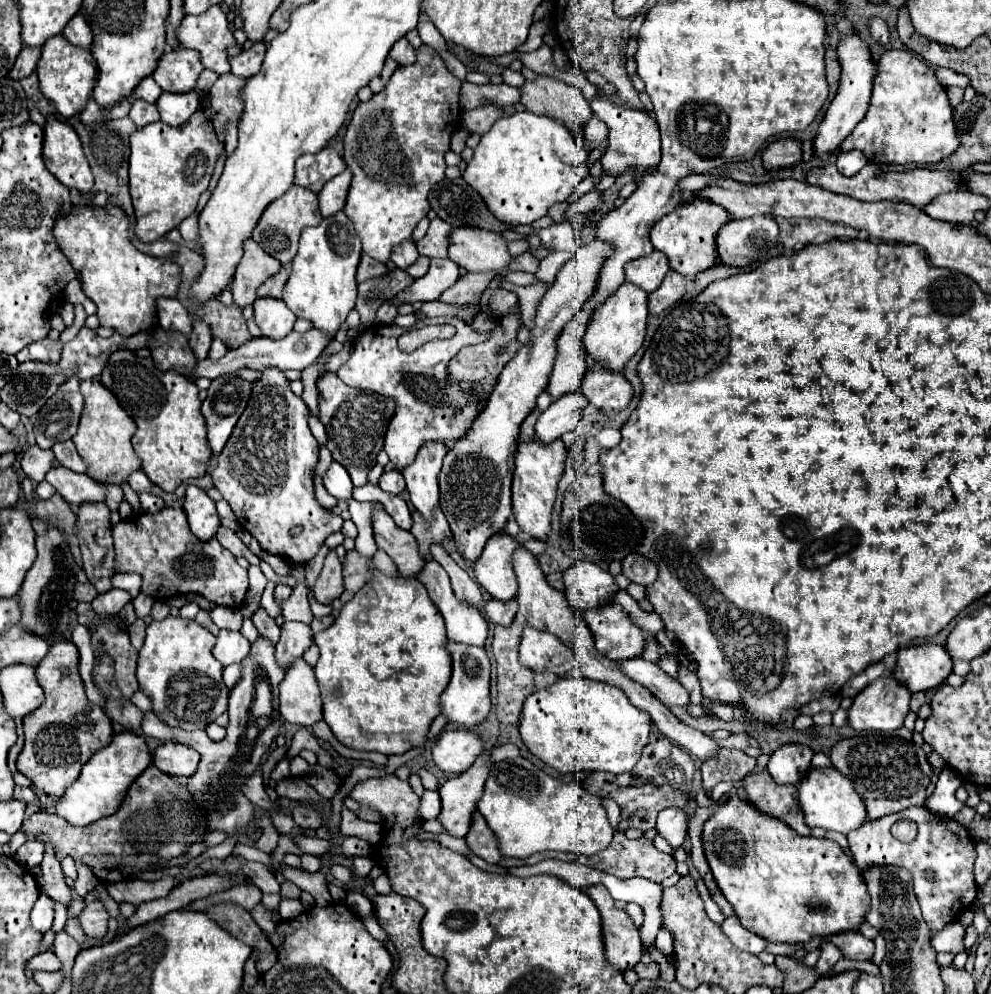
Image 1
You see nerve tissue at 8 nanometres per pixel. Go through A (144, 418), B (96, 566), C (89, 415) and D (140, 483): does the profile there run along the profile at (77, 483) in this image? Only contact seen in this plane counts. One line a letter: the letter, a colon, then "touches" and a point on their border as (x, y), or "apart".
A: apart
B: touches (91, 502)
C: touches (91, 477)
D: apart

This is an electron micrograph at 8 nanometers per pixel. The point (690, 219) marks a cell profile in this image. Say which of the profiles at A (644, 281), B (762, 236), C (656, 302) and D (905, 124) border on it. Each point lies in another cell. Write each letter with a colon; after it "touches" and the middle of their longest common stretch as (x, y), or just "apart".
A: touches (665, 256)
B: touches (715, 241)
C: touches (678, 273)
D: apart

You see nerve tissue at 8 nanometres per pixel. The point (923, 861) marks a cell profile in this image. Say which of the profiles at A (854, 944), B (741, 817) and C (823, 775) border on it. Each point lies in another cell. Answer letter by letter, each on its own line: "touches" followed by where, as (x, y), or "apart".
A: apart
B: touches (854, 862)
C: touches (857, 828)

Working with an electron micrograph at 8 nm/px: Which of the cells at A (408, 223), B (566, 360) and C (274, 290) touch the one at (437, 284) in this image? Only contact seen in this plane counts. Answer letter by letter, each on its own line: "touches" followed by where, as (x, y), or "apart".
A: apart
B: apart
C: apart

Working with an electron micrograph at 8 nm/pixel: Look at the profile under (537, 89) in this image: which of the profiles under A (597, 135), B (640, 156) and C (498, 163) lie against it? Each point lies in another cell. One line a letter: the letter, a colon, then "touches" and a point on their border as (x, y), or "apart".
A: touches (585, 125)
B: touches (590, 107)
C: touches (558, 119)

